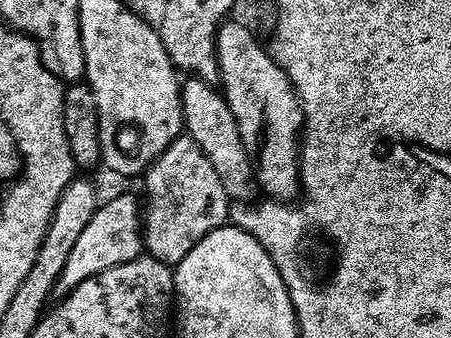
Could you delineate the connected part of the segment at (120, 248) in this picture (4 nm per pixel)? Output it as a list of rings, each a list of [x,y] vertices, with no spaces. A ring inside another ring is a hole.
[[[120,193],[108,202],[97,204],[90,223],[78,235],[74,248],[62,267],[62,275],[52,288],[52,297],[59,299],[65,297],[82,279],[90,279],[90,275],[98,275],[106,271],[106,267],[114,267],[118,263],[126,263],[141,256],[142,253],[142,205],[128,193]]]

